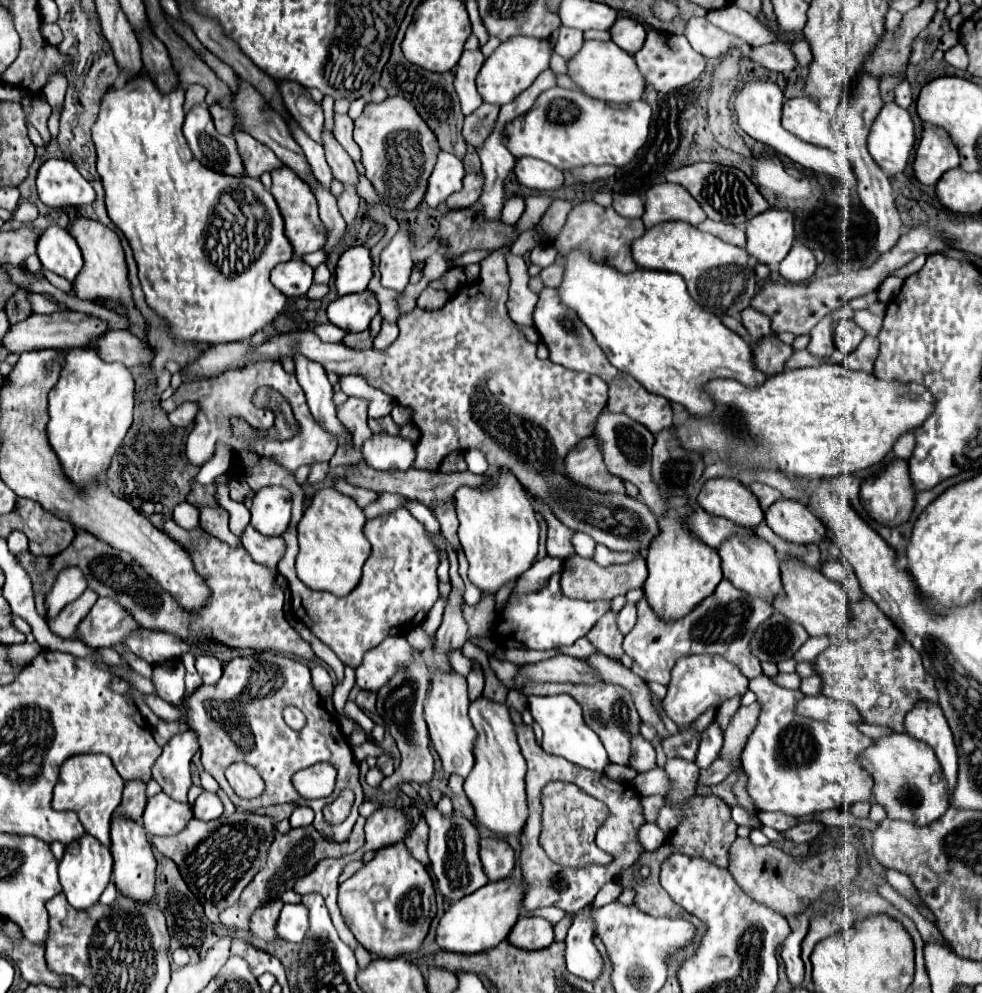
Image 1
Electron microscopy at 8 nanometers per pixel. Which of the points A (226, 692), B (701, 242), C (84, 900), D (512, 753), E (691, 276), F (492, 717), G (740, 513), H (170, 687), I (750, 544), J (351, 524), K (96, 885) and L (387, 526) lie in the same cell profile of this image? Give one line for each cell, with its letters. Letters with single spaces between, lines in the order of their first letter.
A
B E
C K
D F
G
H
I
J
L

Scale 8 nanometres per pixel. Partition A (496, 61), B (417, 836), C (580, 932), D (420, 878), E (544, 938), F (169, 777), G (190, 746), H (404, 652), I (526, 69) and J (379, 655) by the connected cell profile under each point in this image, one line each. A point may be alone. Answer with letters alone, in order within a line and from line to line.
A I
B
C
D
E
F G
H J

